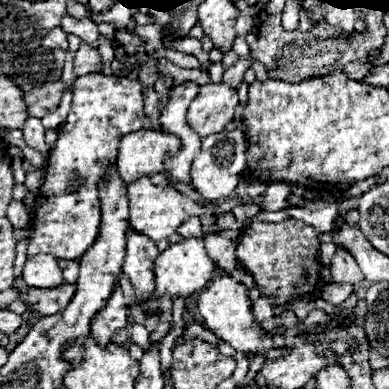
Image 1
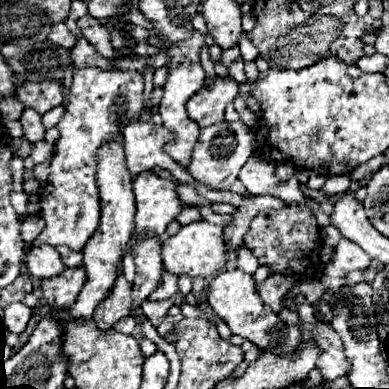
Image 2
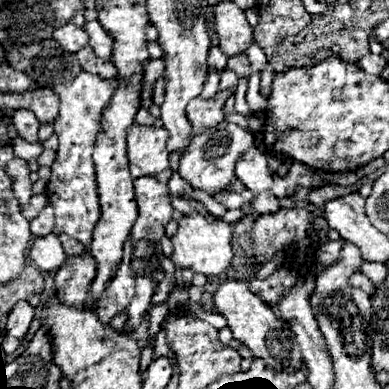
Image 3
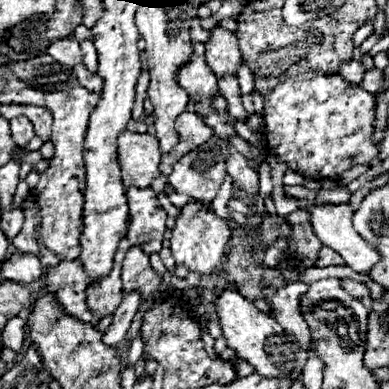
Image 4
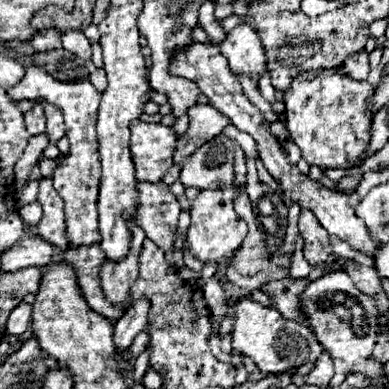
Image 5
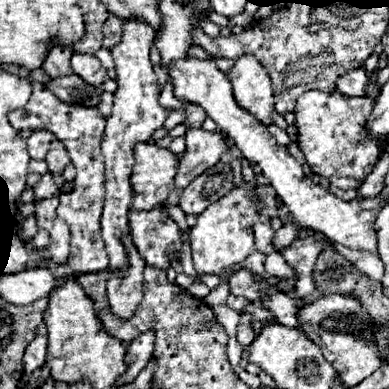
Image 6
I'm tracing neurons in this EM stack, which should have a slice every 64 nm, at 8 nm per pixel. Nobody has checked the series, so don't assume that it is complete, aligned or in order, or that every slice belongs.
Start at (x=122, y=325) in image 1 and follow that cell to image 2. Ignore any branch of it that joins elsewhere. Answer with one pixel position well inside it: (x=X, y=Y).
(x=118, y=306)

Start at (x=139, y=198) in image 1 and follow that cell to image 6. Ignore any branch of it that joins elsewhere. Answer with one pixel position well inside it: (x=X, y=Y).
(x=153, y=231)

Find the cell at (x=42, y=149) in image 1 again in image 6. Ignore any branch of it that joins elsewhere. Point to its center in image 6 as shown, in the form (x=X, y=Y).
(x=38, y=144)

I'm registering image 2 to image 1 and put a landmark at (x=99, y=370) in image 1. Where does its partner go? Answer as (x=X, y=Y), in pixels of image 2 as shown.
(x=108, y=361)

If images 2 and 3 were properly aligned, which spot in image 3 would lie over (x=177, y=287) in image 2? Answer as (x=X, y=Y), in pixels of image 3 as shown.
(x=178, y=285)

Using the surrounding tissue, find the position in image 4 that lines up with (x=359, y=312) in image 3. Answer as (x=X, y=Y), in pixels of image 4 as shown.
(x=353, y=310)

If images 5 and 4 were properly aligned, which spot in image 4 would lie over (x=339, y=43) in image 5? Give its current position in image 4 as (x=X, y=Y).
(x=324, y=51)

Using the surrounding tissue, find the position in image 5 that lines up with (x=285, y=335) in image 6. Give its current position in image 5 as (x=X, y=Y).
(x=274, y=319)

